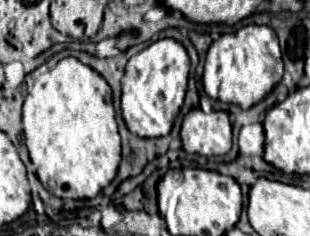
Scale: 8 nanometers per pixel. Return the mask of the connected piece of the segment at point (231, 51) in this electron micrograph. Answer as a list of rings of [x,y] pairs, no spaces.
[[[248,24],[232,34],[222,34],[208,50],[208,64],[212,64],[206,66],[204,72],[208,94],[212,96],[212,88],[218,88],[216,94],[218,100],[234,102],[240,104],[242,108],[250,108],[252,104],[260,102],[282,80],[284,72],[282,52],[276,32],[270,26],[258,26],[258,24]]]

